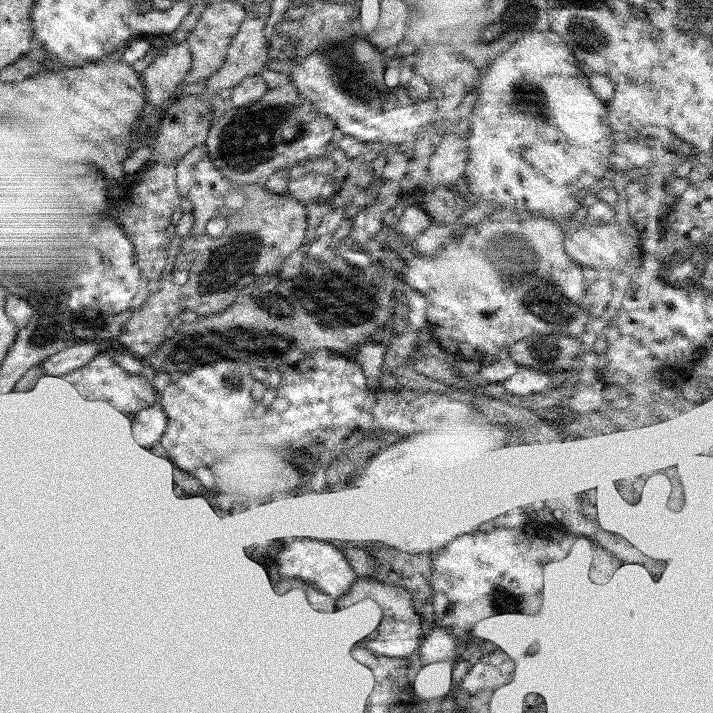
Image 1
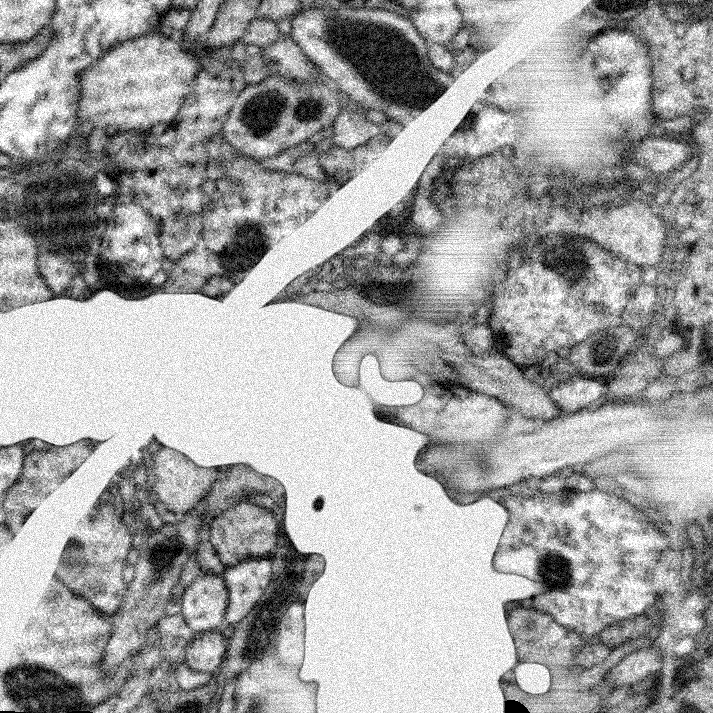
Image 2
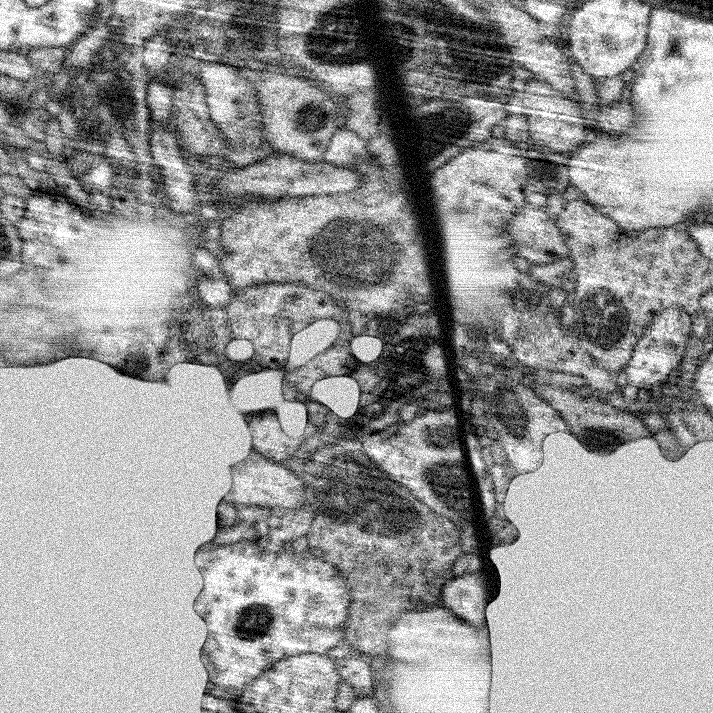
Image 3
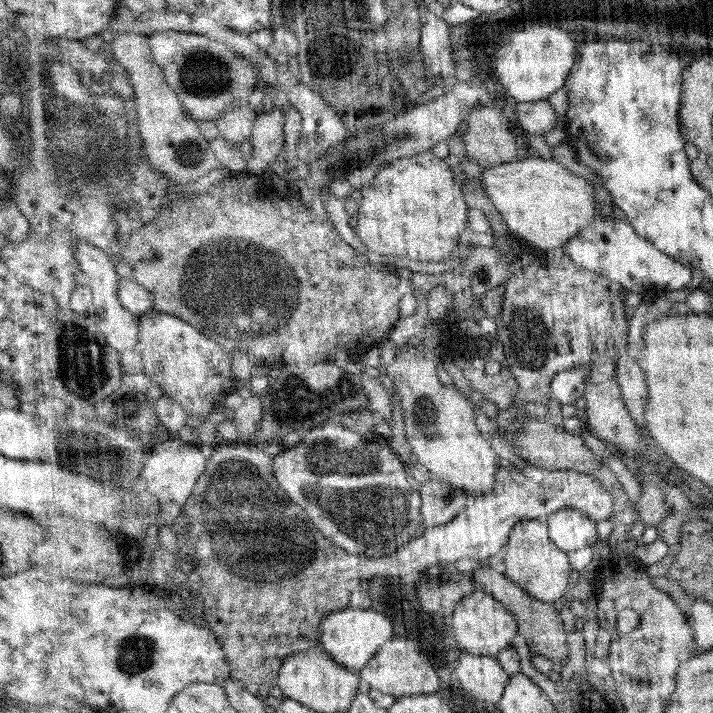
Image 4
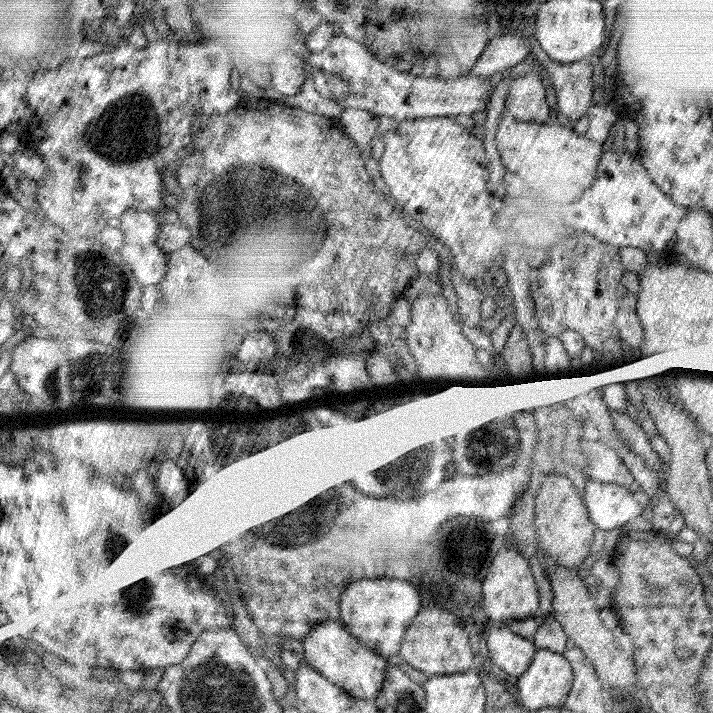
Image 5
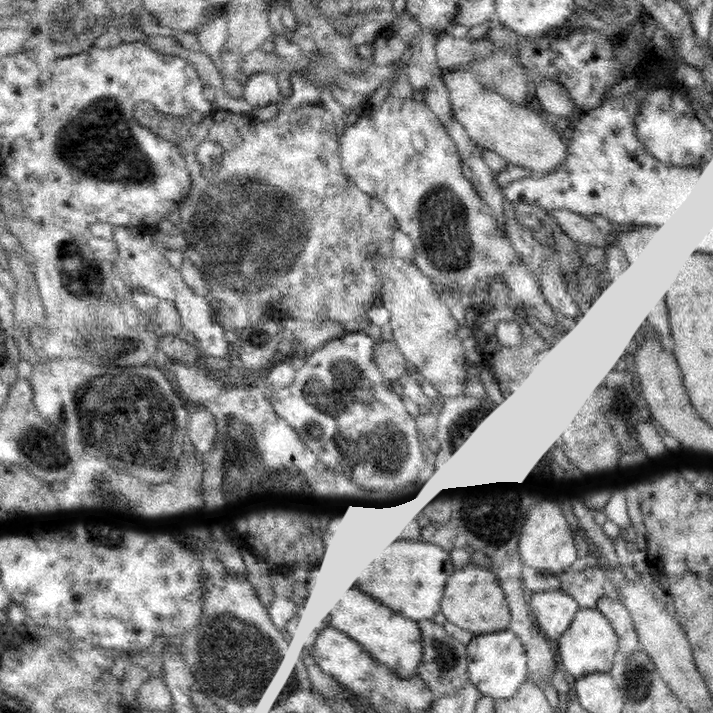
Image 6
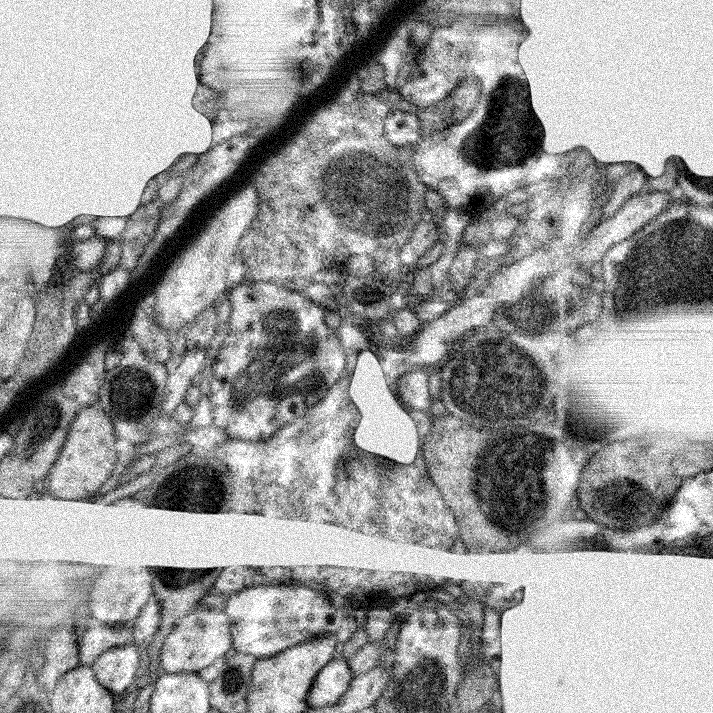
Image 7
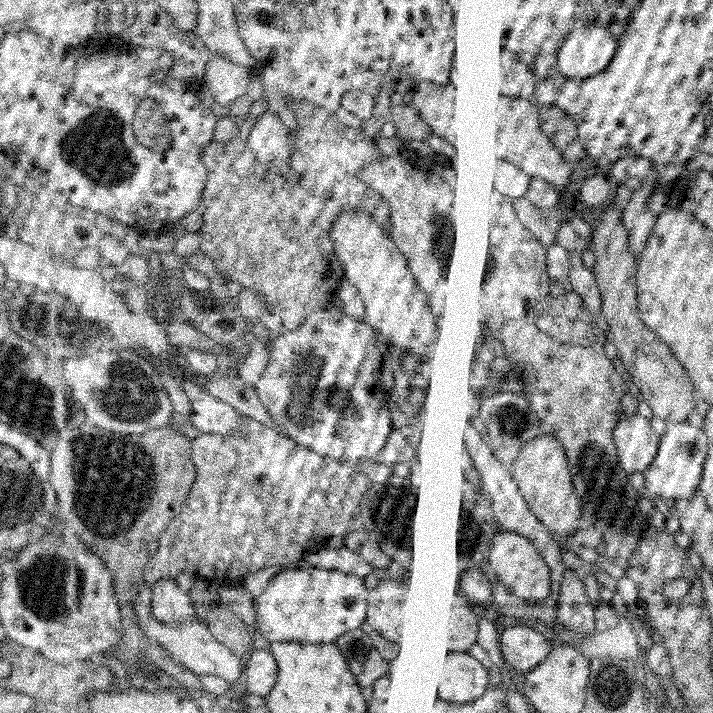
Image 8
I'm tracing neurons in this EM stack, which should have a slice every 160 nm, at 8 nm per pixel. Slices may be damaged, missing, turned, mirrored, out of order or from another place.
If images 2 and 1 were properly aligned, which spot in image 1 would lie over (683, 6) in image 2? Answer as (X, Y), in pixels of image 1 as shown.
(629, 10)

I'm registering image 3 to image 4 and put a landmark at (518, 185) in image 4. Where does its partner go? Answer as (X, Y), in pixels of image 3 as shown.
(588, 167)

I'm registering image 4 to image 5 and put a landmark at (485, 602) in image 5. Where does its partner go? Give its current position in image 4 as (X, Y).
(455, 631)

